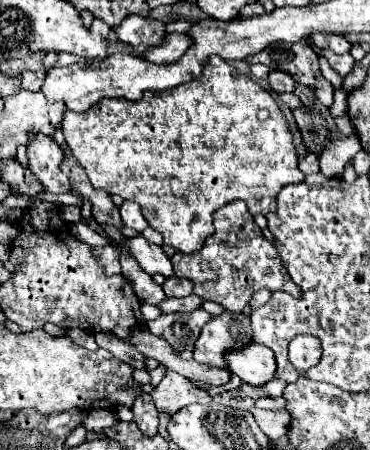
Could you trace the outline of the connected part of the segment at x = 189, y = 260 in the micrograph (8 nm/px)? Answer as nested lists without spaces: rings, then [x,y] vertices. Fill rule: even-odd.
[[[233,200],[215,212],[215,232],[207,238],[205,246],[193,254],[177,252],[173,258],[175,276],[189,278],[195,284],[195,294],[203,300],[213,300],[231,312],[243,312],[251,296],[259,290],[283,290],[295,298],[301,296],[301,288],[291,280],[275,246],[263,236],[255,224],[243,200]]]

